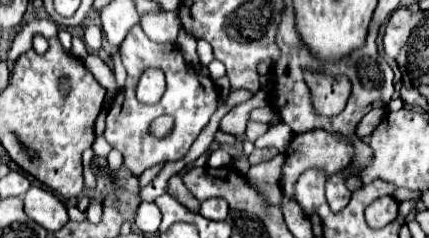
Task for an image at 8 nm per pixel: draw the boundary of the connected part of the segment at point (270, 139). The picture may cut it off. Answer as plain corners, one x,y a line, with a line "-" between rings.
279,122
277,126
270,128
255,140
255,148
277,148
280,153
285,153
285,146
289,144
293,138
293,131
287,124

